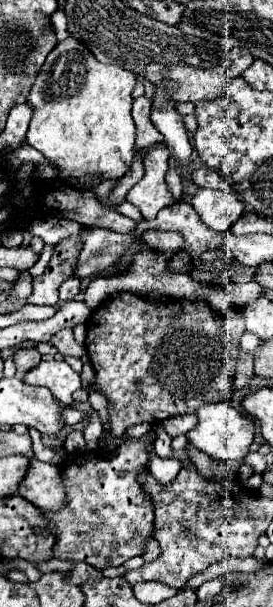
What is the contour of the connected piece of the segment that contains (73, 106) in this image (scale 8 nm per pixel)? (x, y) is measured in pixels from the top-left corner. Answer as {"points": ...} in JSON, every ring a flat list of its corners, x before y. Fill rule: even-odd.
{"points":[[74,37,60,41,46,57,28,95,28,103,36,109,26,135,28,145,56,163,66,179,88,179,94,173,104,179,122,177,134,159,134,121,130,115,134,85,132,71,100,63]]}

